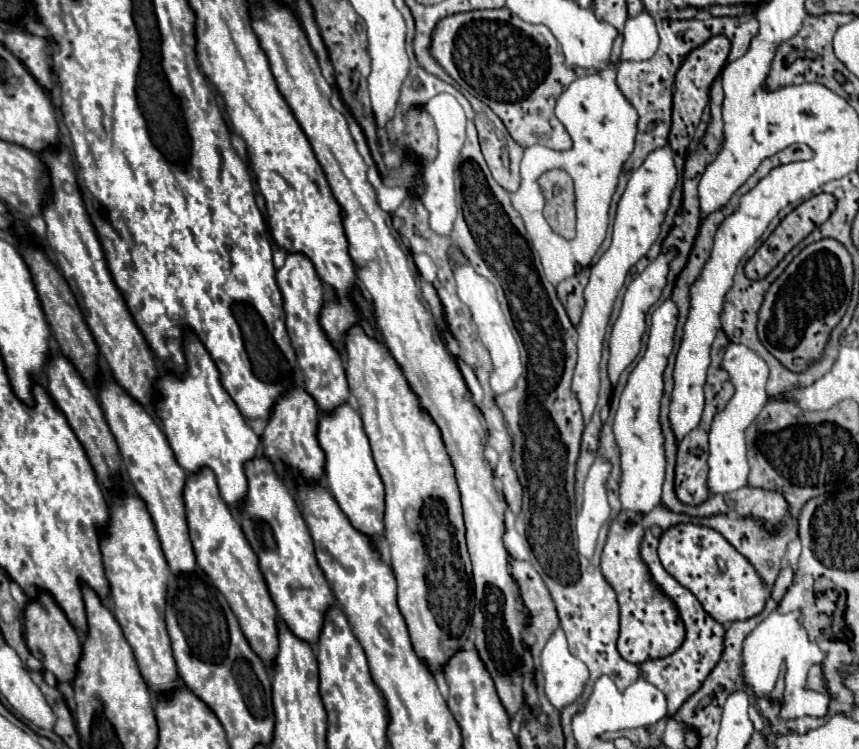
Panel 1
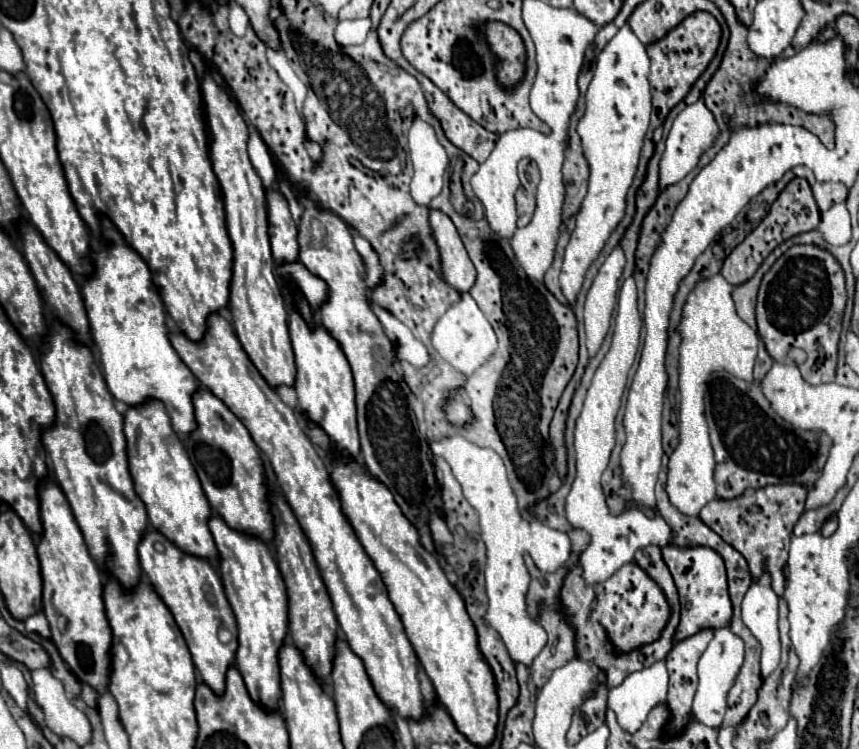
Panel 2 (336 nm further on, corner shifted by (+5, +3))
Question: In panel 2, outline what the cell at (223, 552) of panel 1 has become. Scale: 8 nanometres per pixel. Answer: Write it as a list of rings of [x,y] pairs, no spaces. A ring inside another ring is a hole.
[[[151,400],[129,408],[125,414],[123,430],[127,438],[129,470],[135,482],[135,492],[147,508],[149,524],[153,530],[167,536],[183,552],[205,558],[209,562],[217,562],[219,552],[215,548],[215,540],[211,540],[211,530],[207,528],[207,520],[213,514],[211,506],[207,504],[207,496],[203,496],[195,468],[181,440],[173,432],[171,418],[167,416],[163,404]]]

